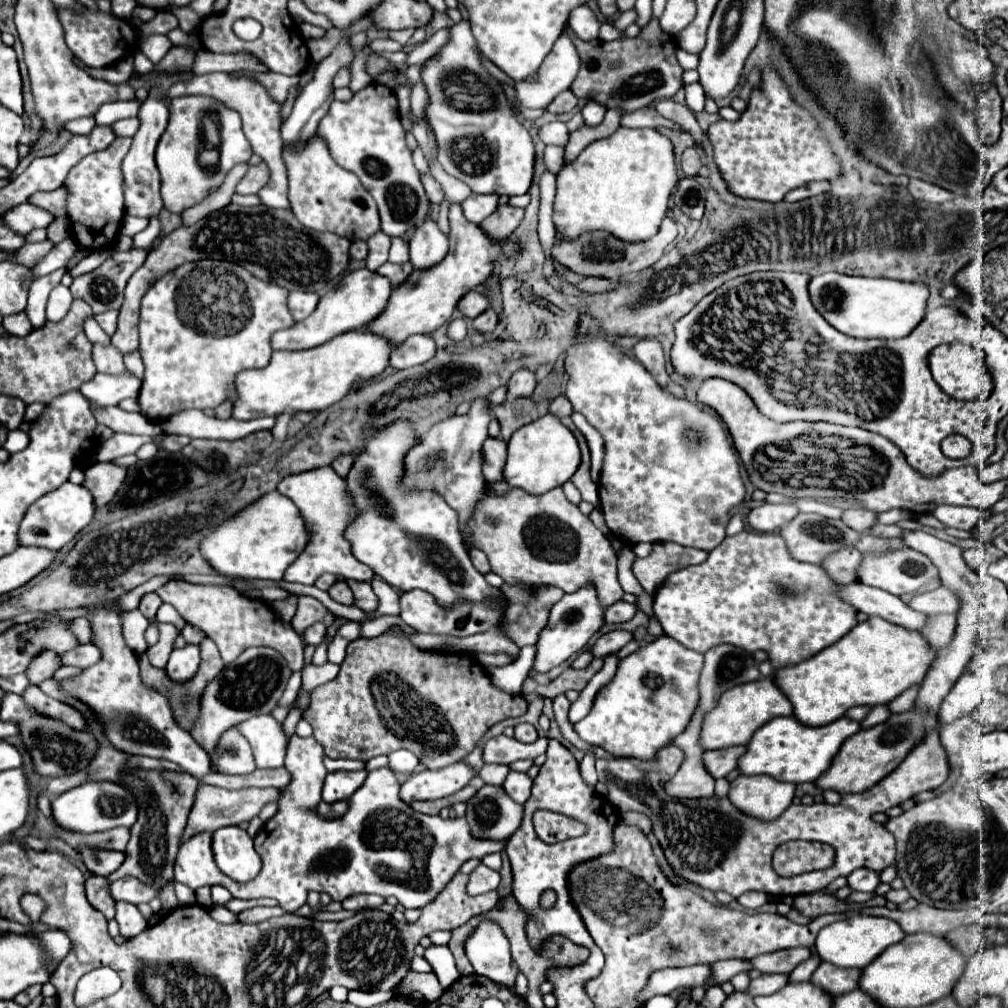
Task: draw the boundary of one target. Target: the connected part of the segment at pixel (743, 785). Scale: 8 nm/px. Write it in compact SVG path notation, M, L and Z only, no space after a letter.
M738 776L728 798L746 816L772 822L792 804L794 784L778 784L770 776Z

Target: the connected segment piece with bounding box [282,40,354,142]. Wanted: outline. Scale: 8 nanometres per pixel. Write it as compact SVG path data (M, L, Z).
M342 40L342 42L332 50L332 54L326 56L326 58L318 64L314 78L304 86L302 94L300 94L300 96L296 98L296 102L294 102L294 110L292 110L290 118L282 124L282 140L284 140L284 142L292 142L292 140L308 140L308 138L316 132L318 122L326 116L330 104L334 102L332 78L334 78L334 74L336 74L340 68L348 66L348 64L352 62L352 58L354 58L354 52L352 52L348 40Z

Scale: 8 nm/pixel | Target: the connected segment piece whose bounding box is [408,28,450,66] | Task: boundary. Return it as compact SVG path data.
M442 28L436 34L432 34L428 40L424 40L422 44L418 44L410 54L408 54L408 66L410 64L422 64L428 58L432 58L442 46L446 46L446 42L450 42L450 28Z

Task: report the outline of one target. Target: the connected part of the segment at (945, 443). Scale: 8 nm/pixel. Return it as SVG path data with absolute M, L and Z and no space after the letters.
M952 434L941 442L943 454L952 459L965 458L970 454L971 449L971 442L959 434Z

